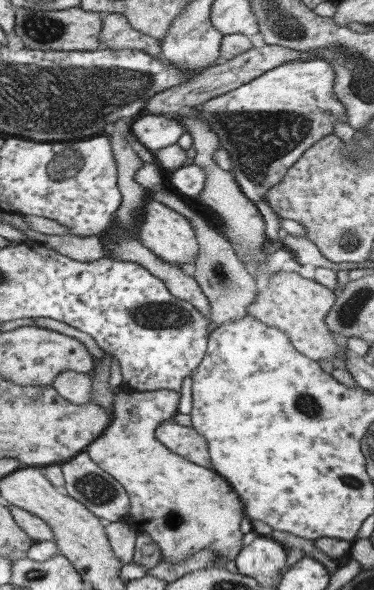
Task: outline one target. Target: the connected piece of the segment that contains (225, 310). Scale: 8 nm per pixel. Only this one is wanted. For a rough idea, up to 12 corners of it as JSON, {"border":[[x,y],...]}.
{"border":[[162,184],[151,200],[188,219],[190,274],[219,325],[247,314],[260,281],[232,245]]}

